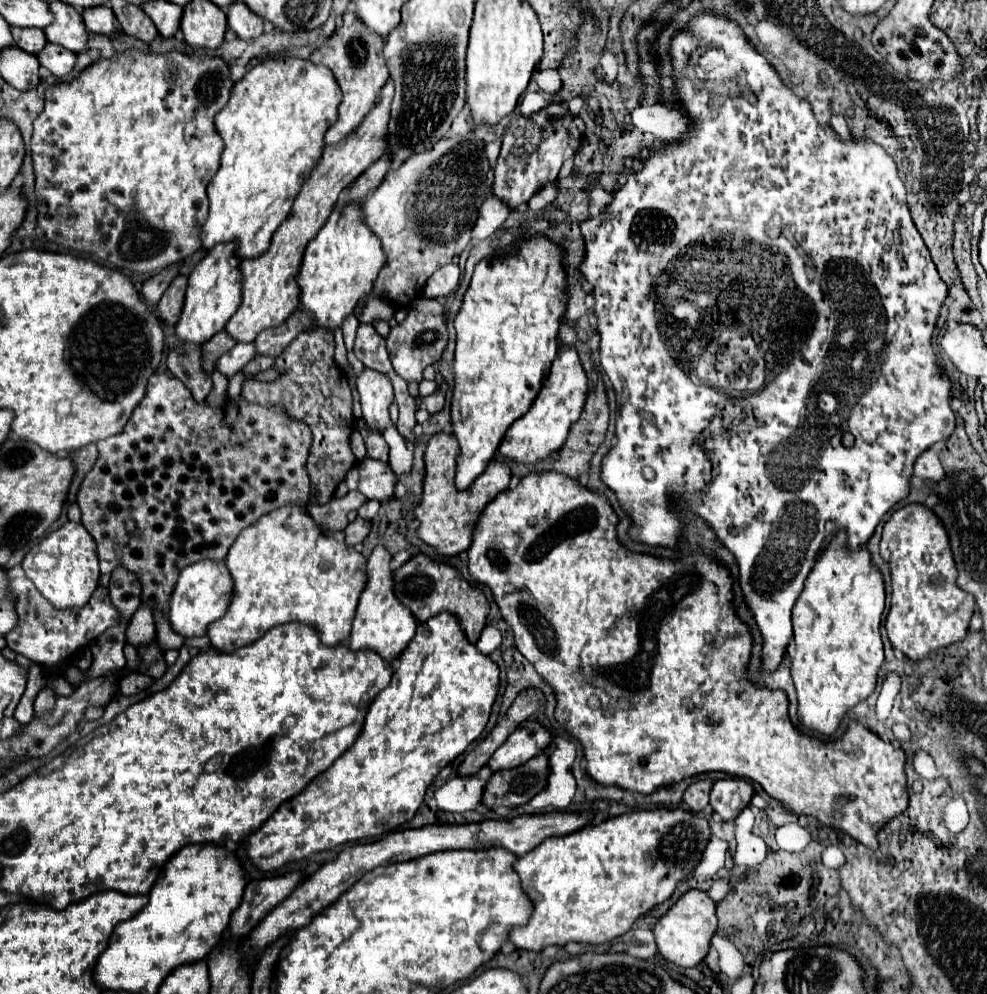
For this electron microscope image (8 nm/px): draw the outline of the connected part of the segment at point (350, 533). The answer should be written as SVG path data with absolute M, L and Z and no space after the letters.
M359 516L355 522L351 522L345 528L345 542L349 542L349 546L355 546L369 534L369 530L371 530L371 524Z

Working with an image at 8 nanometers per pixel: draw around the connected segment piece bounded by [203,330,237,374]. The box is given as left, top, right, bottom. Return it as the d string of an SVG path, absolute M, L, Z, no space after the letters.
M217 332L209 342L203 344L203 364L205 370L211 374L213 370L213 362L223 356L225 352L229 352L229 348L233 348L237 344L237 340L233 340L233 336L229 336L229 332Z

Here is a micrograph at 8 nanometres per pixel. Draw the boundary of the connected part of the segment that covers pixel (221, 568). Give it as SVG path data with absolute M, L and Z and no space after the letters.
M199 560L195 564L189 564L187 568L181 570L179 582L171 596L171 610L169 610L171 628L185 638L205 636L207 626L227 612L231 598L233 598L233 580L223 560Z

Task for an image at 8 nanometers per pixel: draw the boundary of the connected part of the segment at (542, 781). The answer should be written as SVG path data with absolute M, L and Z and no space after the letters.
M539 754L519 768L495 772L485 786L483 804L491 810L499 806L523 806L547 786L547 778L549 758L547 754Z

